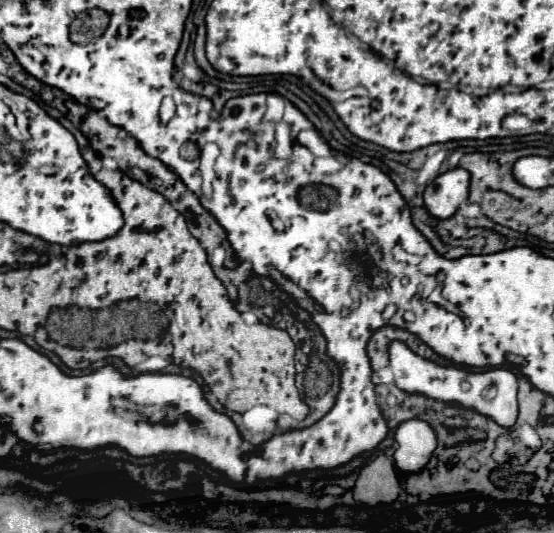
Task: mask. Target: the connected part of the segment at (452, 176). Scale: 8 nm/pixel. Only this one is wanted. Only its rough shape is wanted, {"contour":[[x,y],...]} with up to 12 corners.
{"contour":[[469,172],[439,174],[423,200],[431,216],[453,216],[469,196]]}

